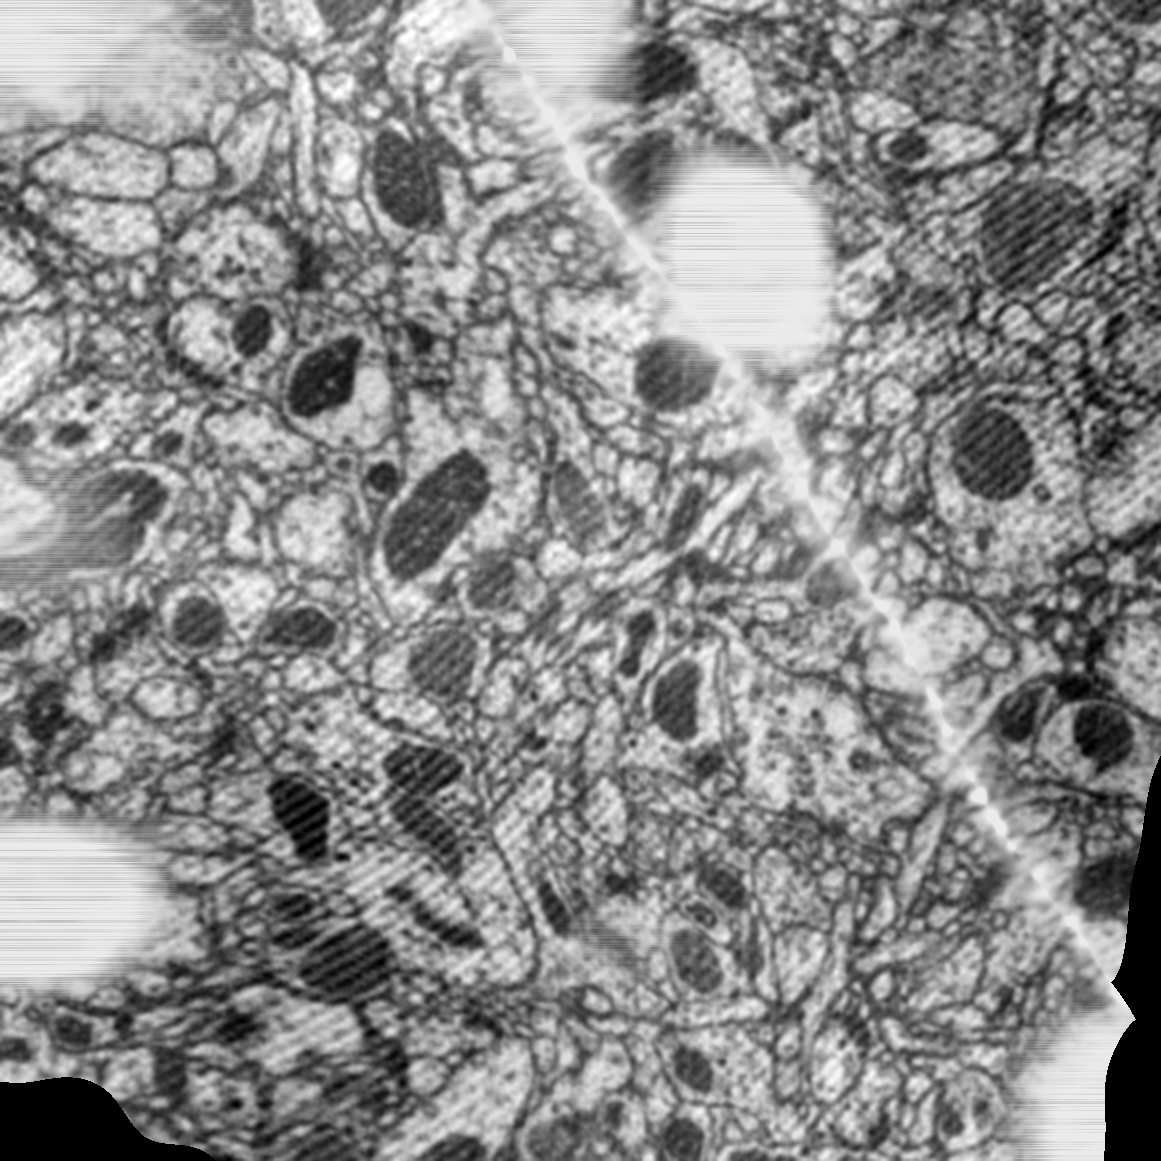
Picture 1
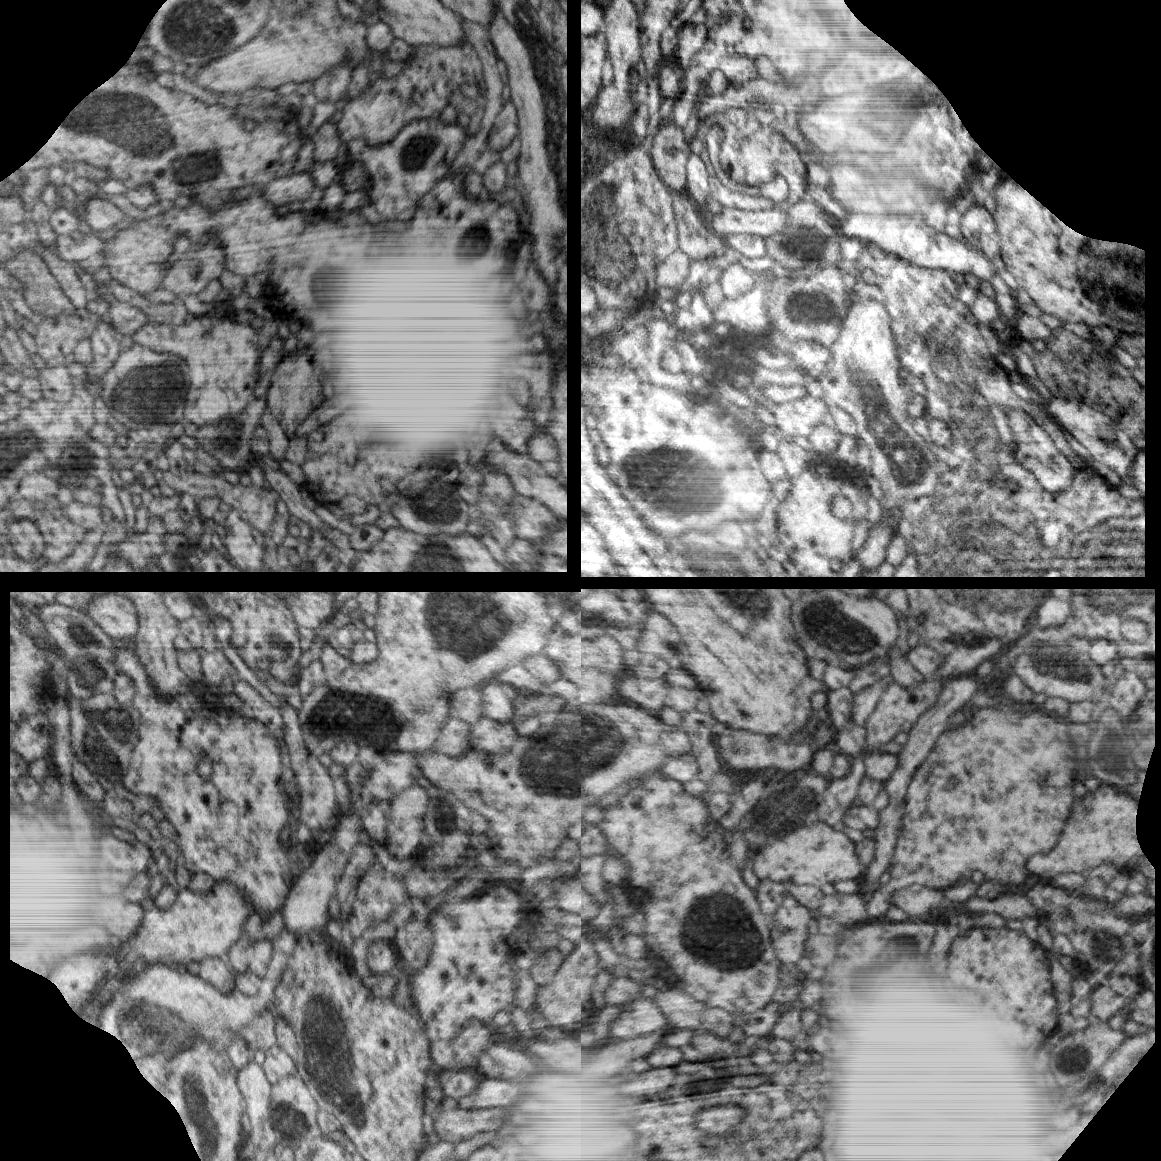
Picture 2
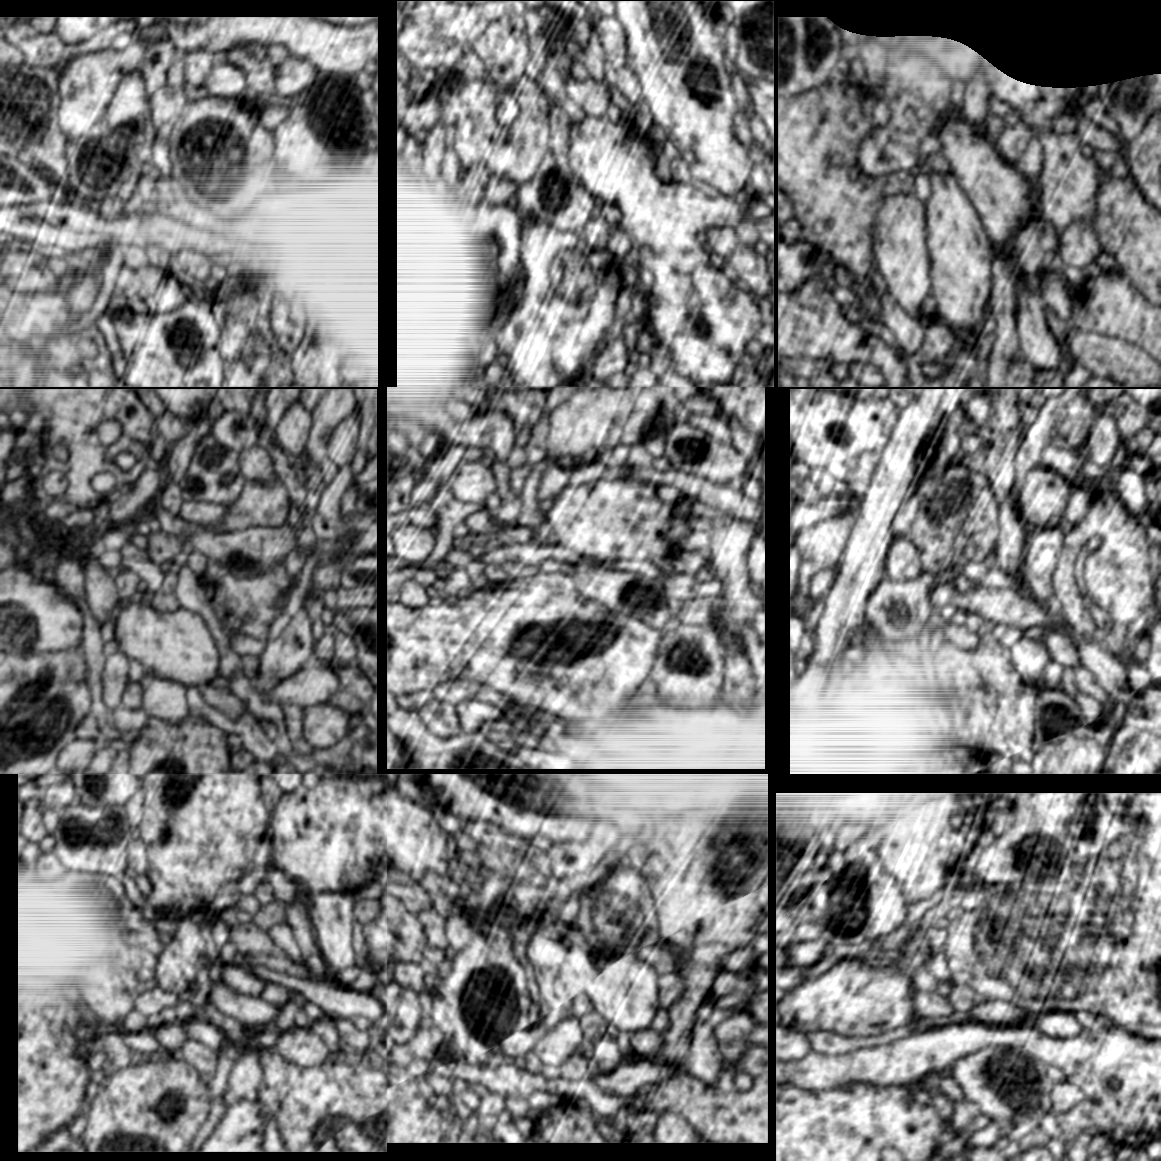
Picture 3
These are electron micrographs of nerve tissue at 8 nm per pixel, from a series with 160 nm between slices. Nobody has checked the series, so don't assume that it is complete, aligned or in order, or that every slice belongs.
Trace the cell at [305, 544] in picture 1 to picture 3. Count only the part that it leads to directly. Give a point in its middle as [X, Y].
[594, 420]

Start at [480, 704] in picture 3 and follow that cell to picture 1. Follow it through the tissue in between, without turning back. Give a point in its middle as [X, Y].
[600, 663]

